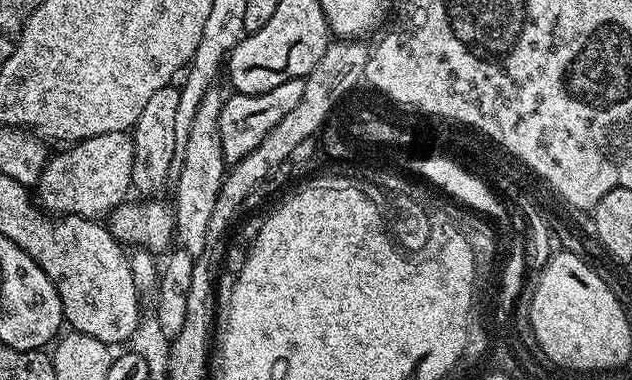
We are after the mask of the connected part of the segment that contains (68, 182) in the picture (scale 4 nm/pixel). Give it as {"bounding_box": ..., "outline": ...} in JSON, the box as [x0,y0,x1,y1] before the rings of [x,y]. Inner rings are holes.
{"bounding_box":[36,131,133,219],"outline":[[[129,131],[103,133],[99,137],[74,142],[66,151],[50,158],[37,180],[36,190],[41,190],[39,203],[54,216],[82,215],[85,219],[108,216],[130,194],[133,178],[133,137]]]}

